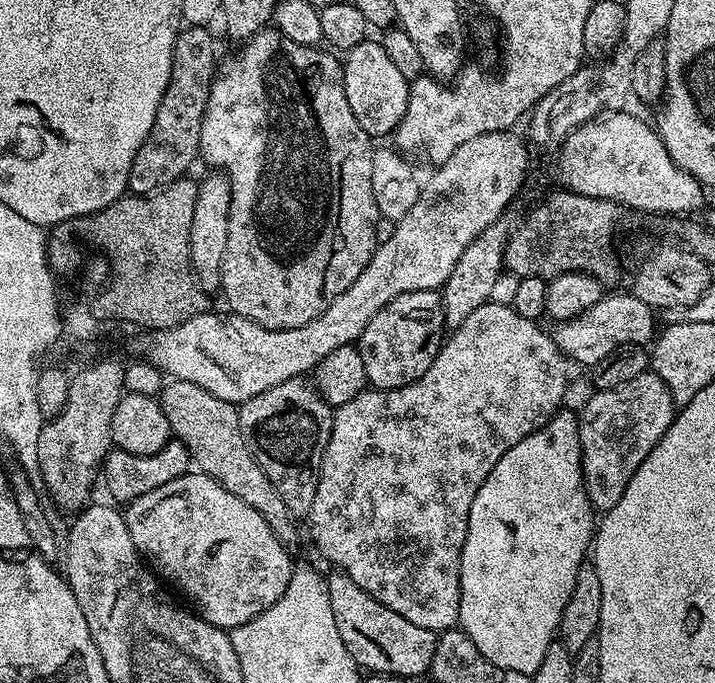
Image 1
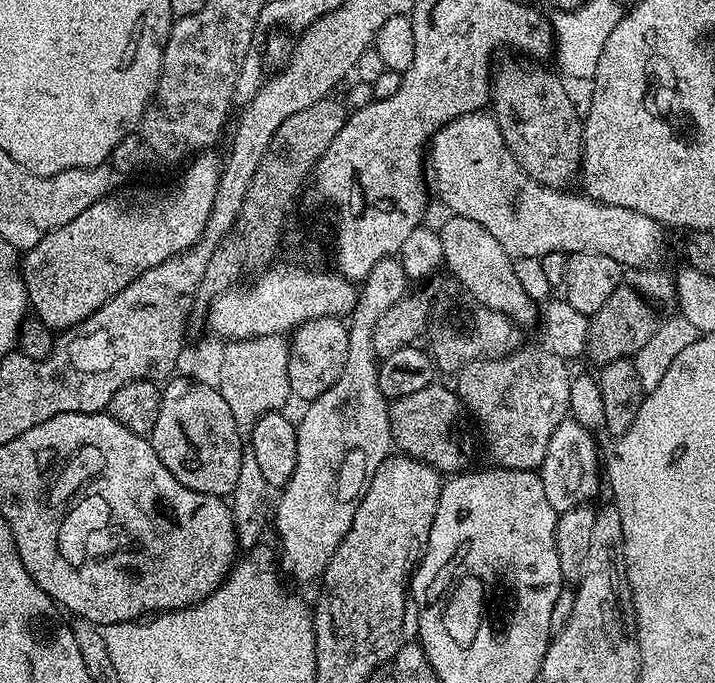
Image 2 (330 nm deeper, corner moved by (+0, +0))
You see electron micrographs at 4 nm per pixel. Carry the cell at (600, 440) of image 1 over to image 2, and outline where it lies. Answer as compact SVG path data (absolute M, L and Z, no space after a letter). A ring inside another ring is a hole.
M571 418L564 419L558 426L558 430L554 430L554 435L550 437L550 446L546 446L546 458L541 462L538 471L542 490L546 490L546 502L550 502L550 506L556 513L583 508L595 498L596 491L600 488L600 480L602 484L602 452L596 449L595 438L597 437L591 431Z

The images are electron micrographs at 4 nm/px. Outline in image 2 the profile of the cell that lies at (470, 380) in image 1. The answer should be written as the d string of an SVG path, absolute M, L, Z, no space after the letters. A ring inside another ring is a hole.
M521 346L514 352L508 353L507 356L494 356L485 358L483 360L472 360L460 369L458 375L455 377L454 391L460 397L461 405L465 409L472 411L474 419L480 423L480 428L484 431L484 436L488 439L488 452L492 455L491 463L501 468L517 468L518 470L526 470L531 472L539 469L541 462L546 458L546 446L550 446L550 437L554 435L554 430L558 430L558 426L569 415L568 403L570 402L570 388L573 377L568 374L569 365L558 354L554 354L549 348L537 346L537 348L527 348Z

